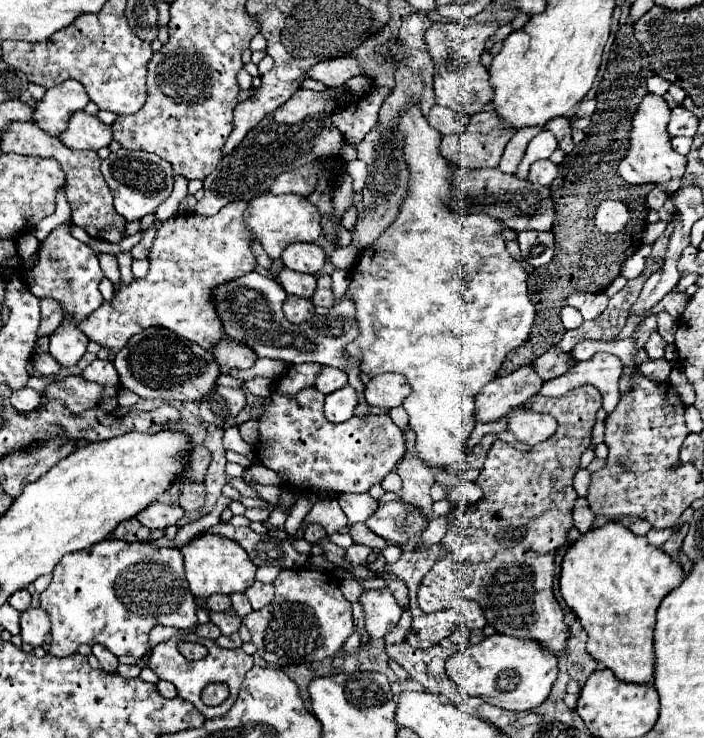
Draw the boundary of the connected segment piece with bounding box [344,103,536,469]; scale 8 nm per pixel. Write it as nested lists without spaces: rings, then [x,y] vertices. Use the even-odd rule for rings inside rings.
[[[408,103],[398,119],[396,119],[396,131],[398,135],[402,135],[404,139],[404,159],[406,159],[406,165],[408,165],[408,171],[410,171],[410,179],[408,179],[408,195],[404,197],[402,205],[400,205],[400,213],[398,217],[394,219],[392,225],[388,225],[384,229],[384,233],[376,239],[374,245],[366,247],[360,255],[360,261],[354,265],[352,269],[352,277],[350,277],[350,285],[348,285],[348,291],[346,295],[354,301],[354,307],[356,307],[356,323],[358,323],[358,337],[348,343],[344,347],[346,355],[348,357],[354,357],[360,361],[360,373],[366,373],[370,377],[376,377],[380,373],[400,373],[408,379],[410,387],[412,387],[412,393],[406,397],[403,401],[403,407],[410,417],[410,429],[416,433],[416,449],[418,449],[418,455],[420,459],[424,459],[424,463],[428,463],[432,469],[436,467],[452,467],[456,463],[462,463],[466,459],[466,441],[470,439],[470,433],[476,425],[476,409],[474,409],[474,397],[476,393],[496,377],[502,361],[506,359],[506,355],[510,351],[514,351],[516,347],[520,347],[528,335],[530,335],[530,329],[534,327],[534,303],[530,301],[530,295],[528,295],[528,289],[526,289],[526,271],[520,267],[520,263],[516,263],[510,253],[506,251],[506,241],[504,237],[500,235],[504,223],[486,215],[486,213],[468,213],[468,215],[456,215],[452,209],[450,209],[450,203],[448,199],[452,199],[452,189],[454,189],[454,163],[448,161],[446,157],[442,157],[440,153],[440,139],[442,135],[430,127],[430,123],[426,121],[426,117],[422,115],[420,111],[420,105],[418,103]]]

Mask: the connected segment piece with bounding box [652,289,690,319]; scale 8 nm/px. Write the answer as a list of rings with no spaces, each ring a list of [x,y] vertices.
[[[670,291],[654,309],[652,309],[652,313],[658,313],[658,311],[668,311],[672,317],[680,317],[682,313],[684,313],[684,307],[686,307],[686,303],[688,303],[688,295],[686,295],[686,291]]]

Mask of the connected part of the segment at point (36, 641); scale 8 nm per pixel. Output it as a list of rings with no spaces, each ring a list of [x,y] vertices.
[[[42,607],[28,609],[20,617],[20,629],[22,629],[20,635],[22,635],[24,643],[28,643],[32,647],[40,647],[40,645],[44,645],[46,637],[50,635],[50,629],[52,629],[50,615]]]

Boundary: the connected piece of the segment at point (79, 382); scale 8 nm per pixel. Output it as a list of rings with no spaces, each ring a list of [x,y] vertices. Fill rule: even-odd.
[[[68,375],[56,383],[50,383],[44,393],[42,393],[42,401],[36,409],[42,409],[46,403],[58,399],[64,401],[64,405],[74,413],[82,413],[86,409],[98,407],[104,395],[104,387],[100,383],[92,383],[86,381],[82,375]]]

